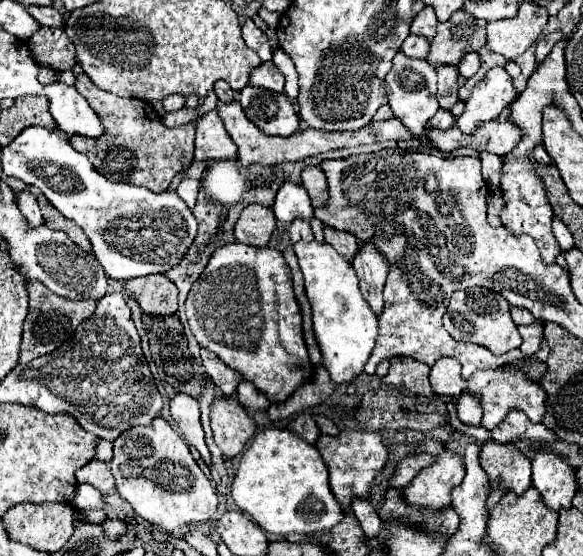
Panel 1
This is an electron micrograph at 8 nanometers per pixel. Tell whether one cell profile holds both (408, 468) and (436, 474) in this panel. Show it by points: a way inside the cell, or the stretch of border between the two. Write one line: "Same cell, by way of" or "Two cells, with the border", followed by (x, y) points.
Two cells, with the border (400, 490), (409, 486), (420, 470), (427, 468), (436, 461), (436, 457), (433, 454), (422, 452)

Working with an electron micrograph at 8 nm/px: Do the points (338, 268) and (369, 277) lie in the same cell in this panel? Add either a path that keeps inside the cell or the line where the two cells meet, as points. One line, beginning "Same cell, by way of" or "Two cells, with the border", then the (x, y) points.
Two cells, with the border (352, 263), (359, 280), (360, 292), (364, 300), (370, 305), (372, 312), (378, 317)

